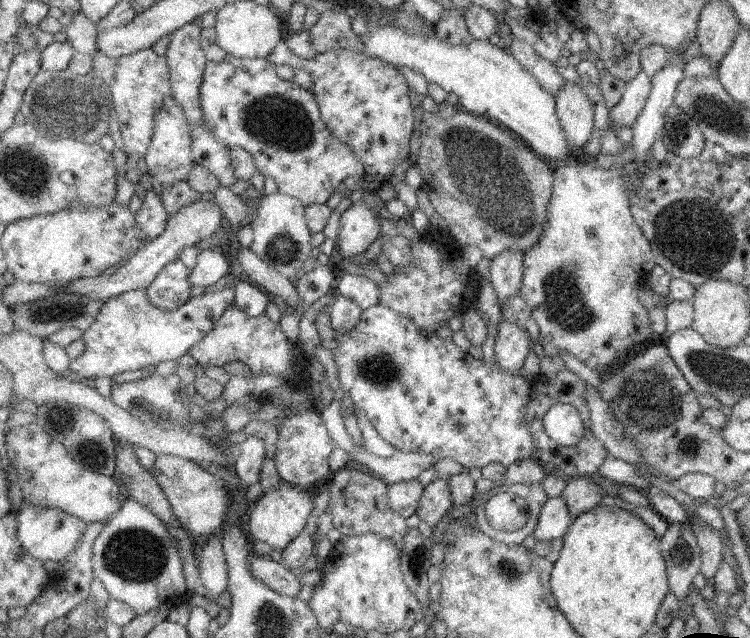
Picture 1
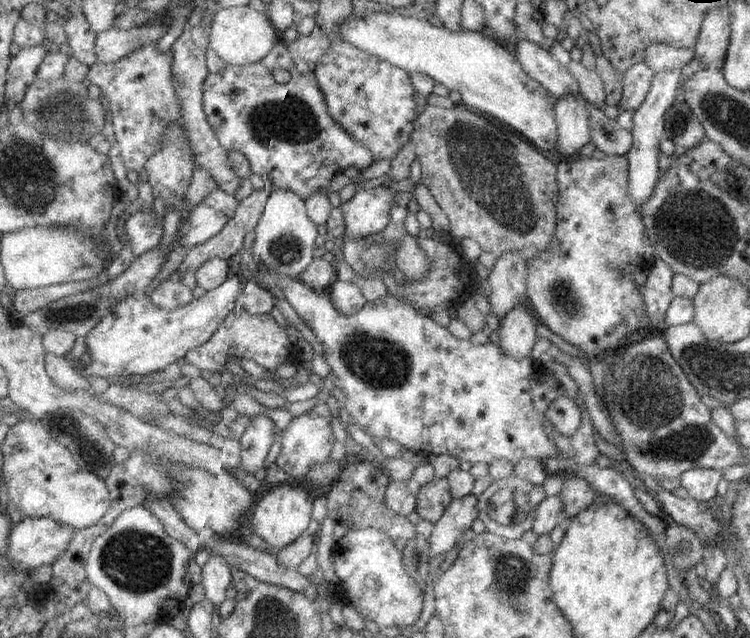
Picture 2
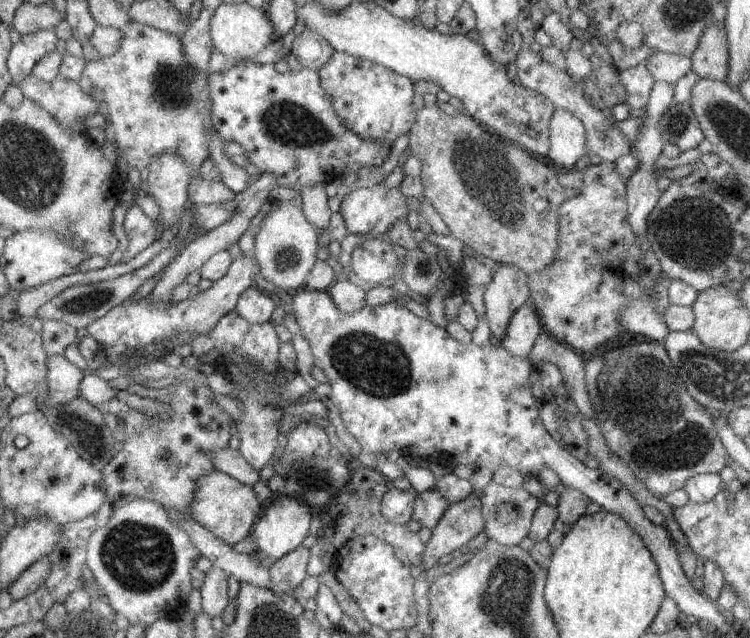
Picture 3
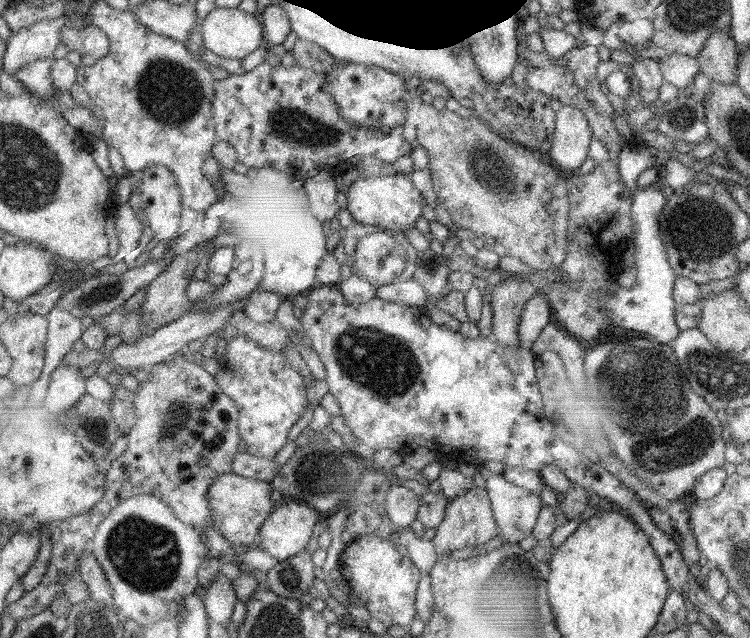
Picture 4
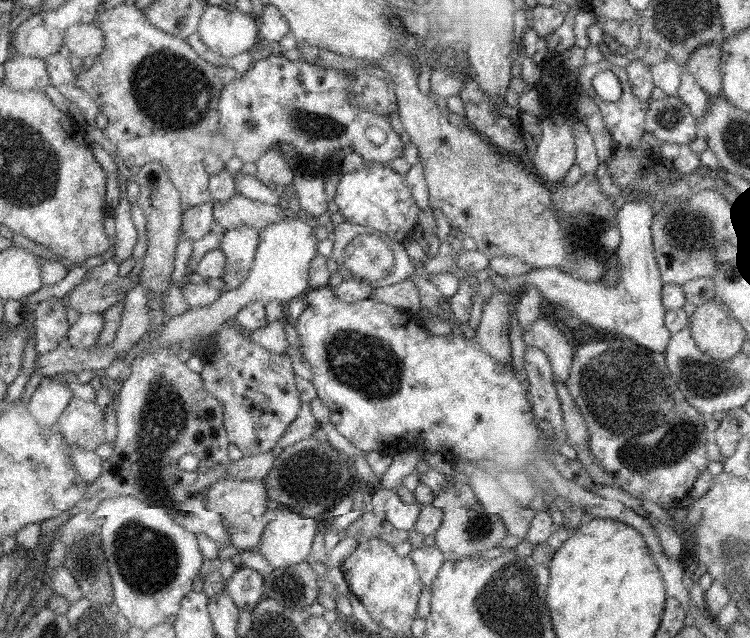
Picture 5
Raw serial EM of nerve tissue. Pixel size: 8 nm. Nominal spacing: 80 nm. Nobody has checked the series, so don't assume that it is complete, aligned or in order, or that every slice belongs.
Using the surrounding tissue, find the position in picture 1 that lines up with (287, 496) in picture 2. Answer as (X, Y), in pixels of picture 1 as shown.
(286, 502)

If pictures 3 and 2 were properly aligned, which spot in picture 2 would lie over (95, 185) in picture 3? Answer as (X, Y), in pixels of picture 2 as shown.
(94, 191)

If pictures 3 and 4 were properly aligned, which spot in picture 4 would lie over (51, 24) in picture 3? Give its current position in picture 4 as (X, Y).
(45, 27)

